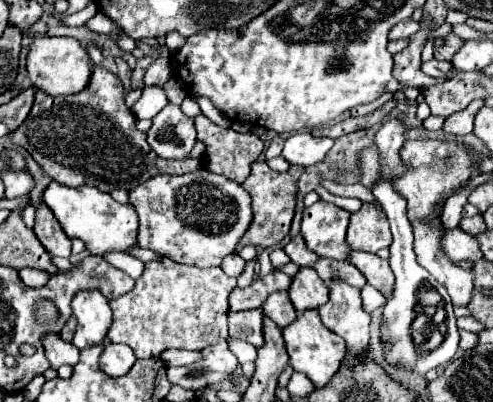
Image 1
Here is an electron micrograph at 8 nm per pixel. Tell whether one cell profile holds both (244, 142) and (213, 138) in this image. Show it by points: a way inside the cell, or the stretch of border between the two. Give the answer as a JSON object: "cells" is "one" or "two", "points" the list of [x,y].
{"cells":"one","points":[[228,145]]}

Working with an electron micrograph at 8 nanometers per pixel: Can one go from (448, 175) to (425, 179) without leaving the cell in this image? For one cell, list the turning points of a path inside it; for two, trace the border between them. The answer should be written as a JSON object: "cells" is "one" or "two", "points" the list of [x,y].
{"cells":"one","points":[[437,176]]}

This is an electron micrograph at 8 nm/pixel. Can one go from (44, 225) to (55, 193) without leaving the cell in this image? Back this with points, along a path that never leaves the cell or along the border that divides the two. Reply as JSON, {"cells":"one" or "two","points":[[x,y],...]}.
{"cells":"two","points":[[44,202],[51,208],[55,217],[57,217],[67,237],[70,237],[72,240]]}

